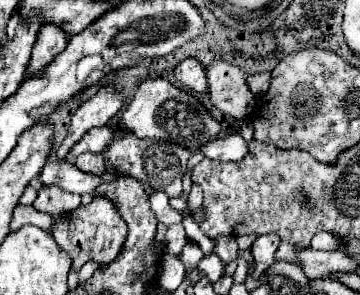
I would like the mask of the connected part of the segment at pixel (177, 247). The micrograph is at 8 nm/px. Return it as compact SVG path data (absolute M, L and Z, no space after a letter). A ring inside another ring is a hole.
M169 226L167 234L165 234L165 252L167 254L181 254L183 246L187 244L187 234L185 234L185 228L183 226Z

